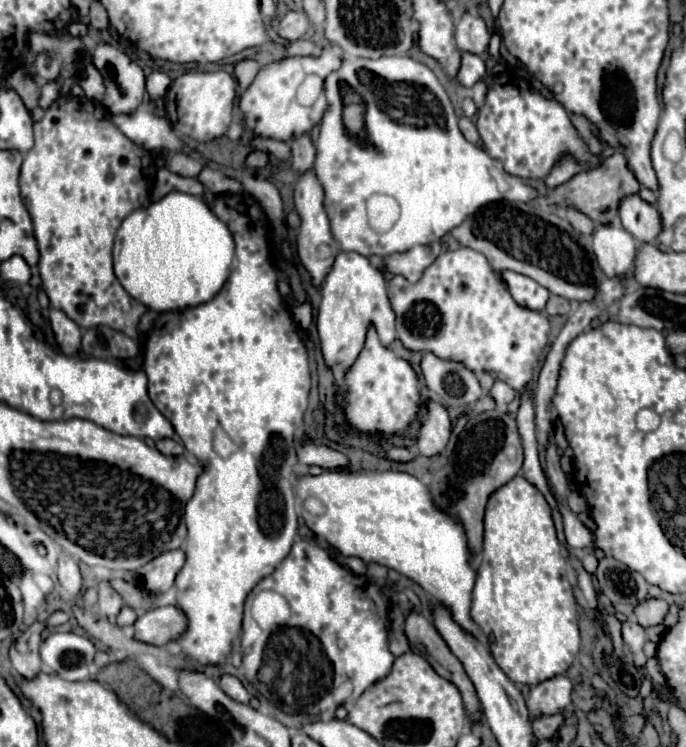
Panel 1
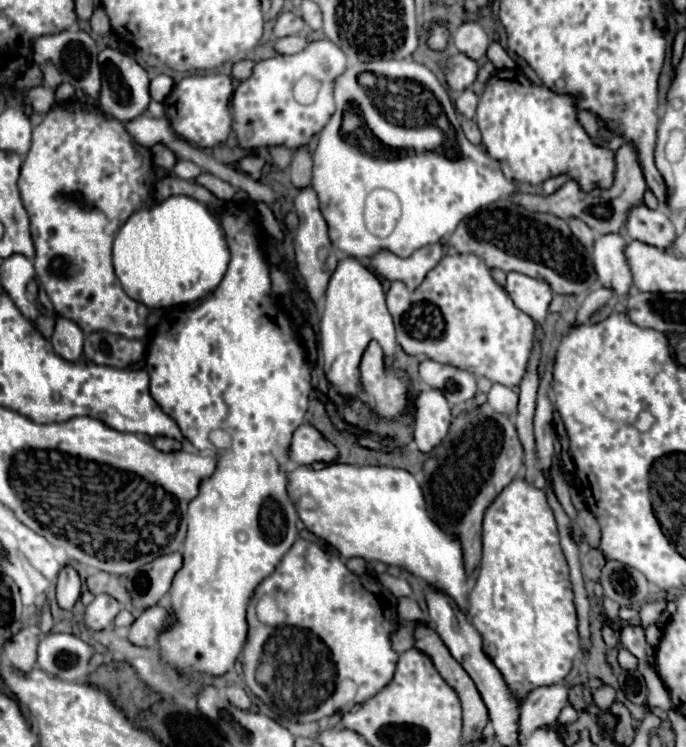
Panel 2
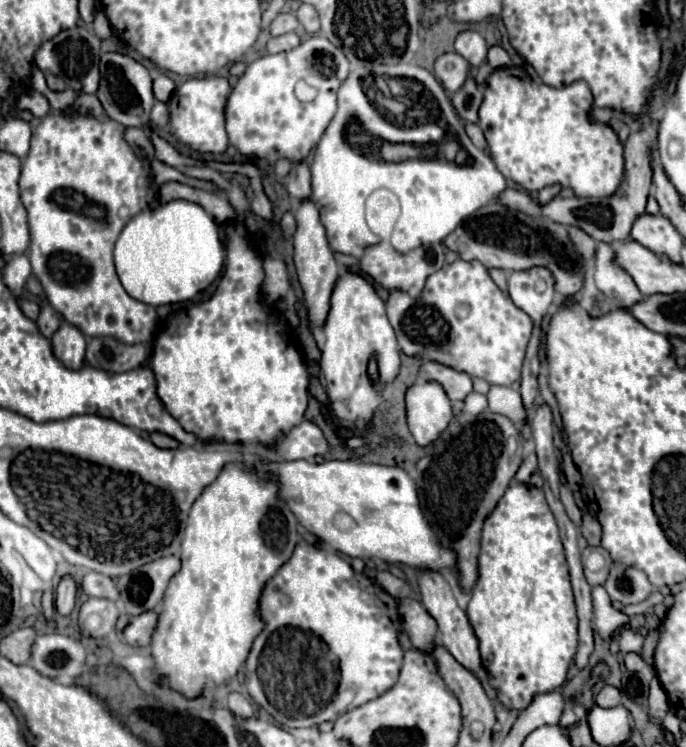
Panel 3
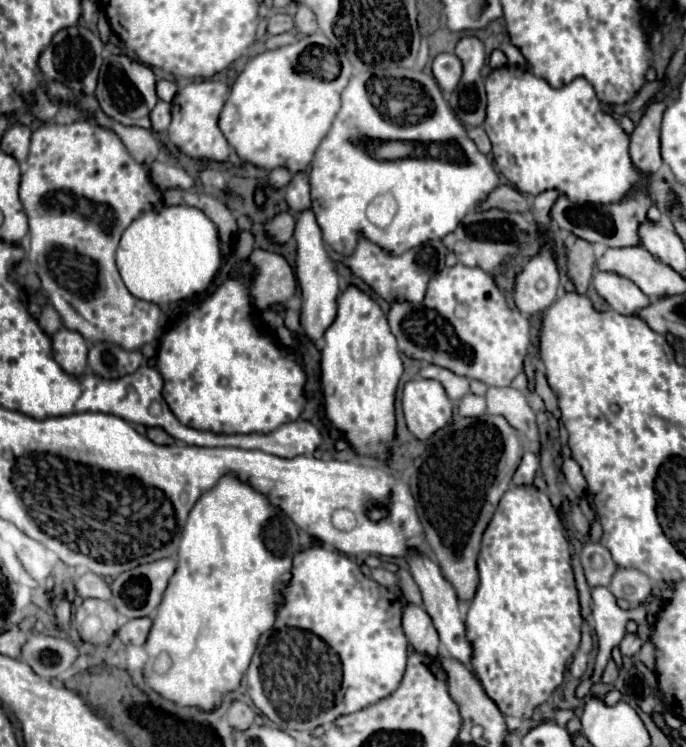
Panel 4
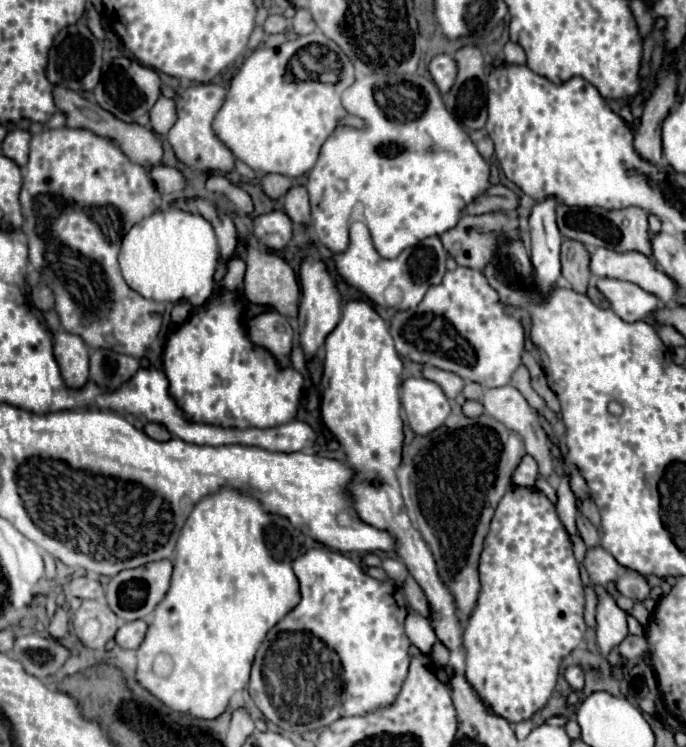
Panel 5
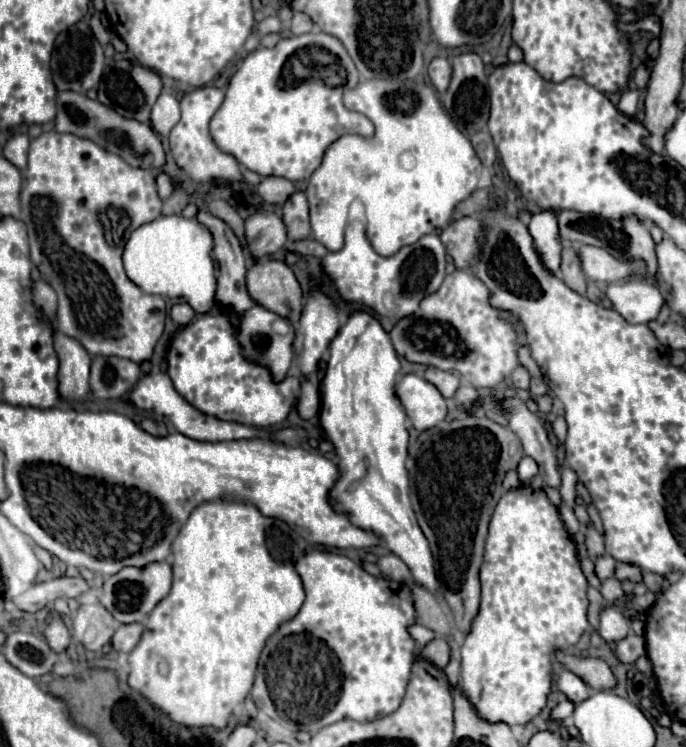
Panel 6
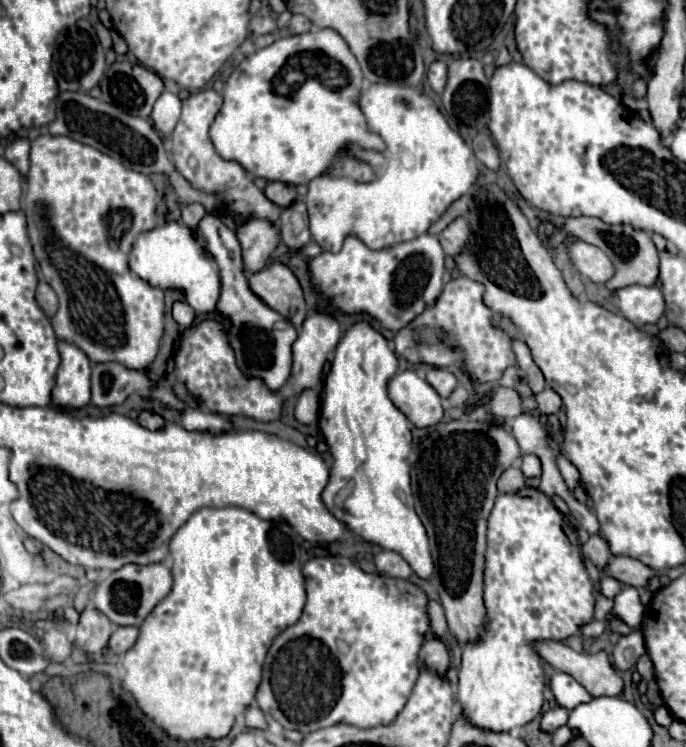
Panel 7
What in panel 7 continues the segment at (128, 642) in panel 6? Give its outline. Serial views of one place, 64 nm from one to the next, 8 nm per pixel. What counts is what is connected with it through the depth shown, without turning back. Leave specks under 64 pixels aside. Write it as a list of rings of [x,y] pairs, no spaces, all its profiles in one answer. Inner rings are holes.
[[[118,626],[108,642],[108,648],[112,648],[112,652],[116,654],[124,654],[128,652],[128,648],[132,648],[132,644],[136,644],[136,636],[138,636],[136,626]]]

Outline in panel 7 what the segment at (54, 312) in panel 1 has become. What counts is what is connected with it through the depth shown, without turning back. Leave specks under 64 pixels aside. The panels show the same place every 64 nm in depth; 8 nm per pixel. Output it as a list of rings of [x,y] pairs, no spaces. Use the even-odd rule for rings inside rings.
[[[58,340],[58,352],[60,352],[60,368],[56,374],[56,386],[52,390],[52,402],[58,406],[70,406],[70,408],[82,408],[90,402],[90,360],[76,348],[74,344],[68,344],[66,340]]]

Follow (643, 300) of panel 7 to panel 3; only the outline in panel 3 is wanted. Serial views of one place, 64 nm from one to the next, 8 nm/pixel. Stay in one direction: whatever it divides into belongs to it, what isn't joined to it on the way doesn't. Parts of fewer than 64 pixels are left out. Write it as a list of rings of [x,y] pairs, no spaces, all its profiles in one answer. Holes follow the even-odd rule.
[[[598,242],[594,260],[596,260],[596,286],[598,290],[610,298],[616,308],[628,308],[634,302],[638,302],[642,298],[642,294],[638,292],[632,276],[628,276],[628,272],[624,272],[624,268],[620,268],[620,264],[616,264],[614,260],[616,250],[612,244],[604,244]]]

